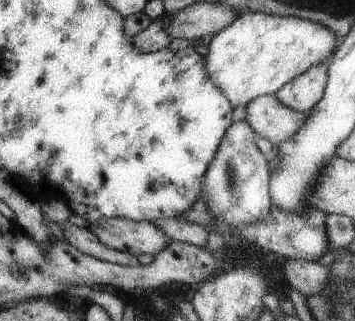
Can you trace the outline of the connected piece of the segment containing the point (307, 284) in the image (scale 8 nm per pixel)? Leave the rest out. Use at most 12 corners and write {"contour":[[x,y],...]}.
{"contour":[[299,258],[287,260],[287,283],[307,297],[321,293],[329,268]]}

